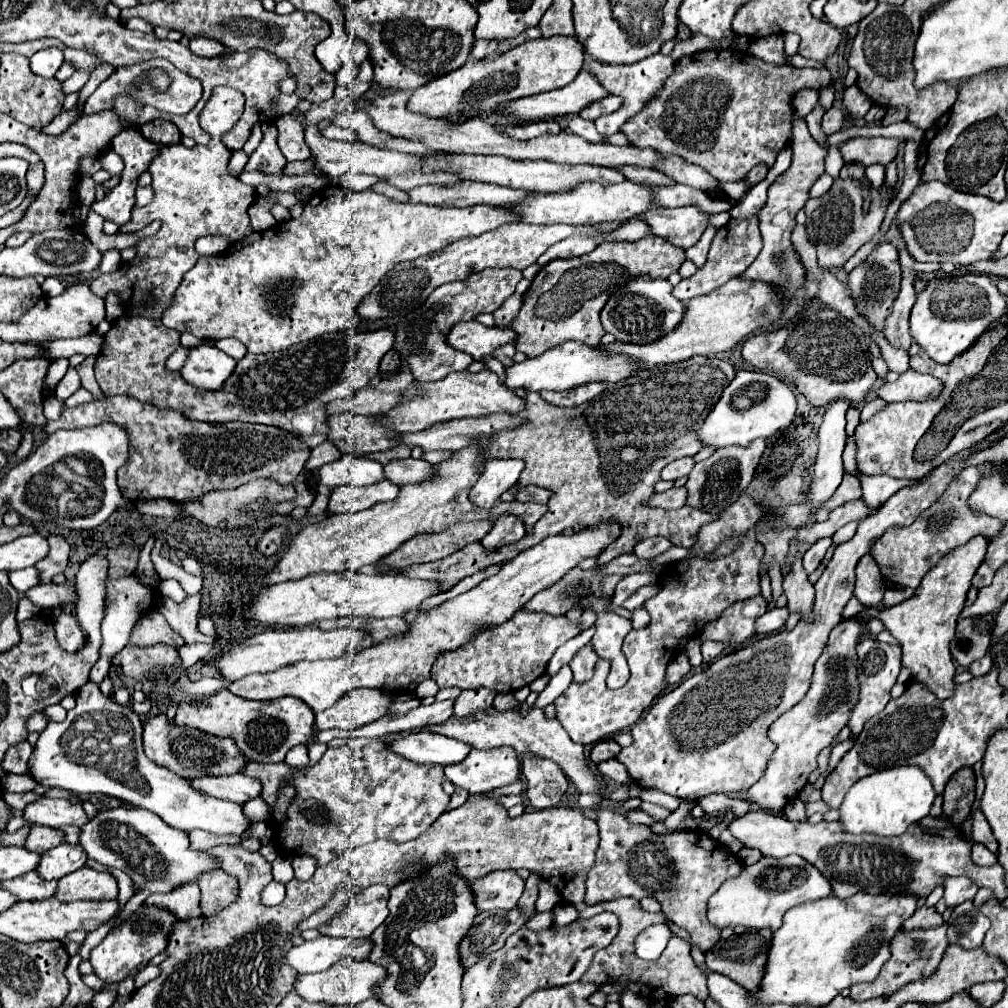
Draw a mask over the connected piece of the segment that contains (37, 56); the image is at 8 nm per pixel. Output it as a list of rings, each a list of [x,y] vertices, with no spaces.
[[[45,48],[45,50],[39,50],[35,52],[31,58],[31,70],[37,74],[37,76],[43,76],[43,78],[53,78],[53,74],[59,70],[59,66],[63,64],[63,52],[57,50],[57,48]]]

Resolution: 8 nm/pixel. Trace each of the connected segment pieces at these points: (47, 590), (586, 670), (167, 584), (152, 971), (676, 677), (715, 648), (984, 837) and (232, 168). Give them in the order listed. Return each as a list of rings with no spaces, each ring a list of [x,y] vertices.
[[[71,578],[63,584],[55,584],[55,582],[49,582],[49,584],[39,584],[35,588],[31,588],[29,592],[21,594],[25,598],[29,598],[35,606],[77,606],[79,602],[79,594],[77,594],[77,580]]]
[[[591,642],[585,644],[569,662],[571,670],[573,670],[573,676],[575,680],[583,682],[583,680],[589,680],[589,676],[593,676],[593,668],[595,668],[595,662],[597,662],[597,654],[593,652],[593,646]]]
[[[163,580],[163,582],[159,584],[159,592],[165,594],[165,596],[169,596],[169,598],[175,600],[175,602],[181,602],[181,600],[187,596],[187,594],[181,590],[181,586],[179,586],[177,580]]]
[[[147,964],[147,966],[143,966],[139,972],[137,972],[137,976],[135,976],[135,988],[141,988],[141,986],[145,986],[147,982],[151,982],[153,978],[157,978],[161,974],[161,970],[159,970],[159,966],[153,966],[153,964]]]
[[[679,654],[673,662],[669,662],[667,666],[667,684],[673,686],[673,684],[679,684],[681,682],[681,676],[687,676],[691,672],[691,664],[689,664],[689,658],[685,654]]]
[[[703,642],[701,644],[701,652],[703,652],[703,664],[713,662],[721,652],[725,650],[725,646],[721,642]]]
[[[979,808],[973,810],[973,832],[971,832],[971,836],[973,836],[973,842],[981,842],[991,852],[997,852],[995,836],[993,836],[993,832],[991,832],[991,828],[989,828],[989,824],[987,824],[987,820]]]
[[[243,150],[233,152],[233,154],[231,154],[231,158],[229,158],[229,164],[227,164],[229,172],[231,172],[233,176],[239,176],[239,174],[243,172],[243,168],[245,168],[247,160],[249,160],[249,156],[247,156]]]

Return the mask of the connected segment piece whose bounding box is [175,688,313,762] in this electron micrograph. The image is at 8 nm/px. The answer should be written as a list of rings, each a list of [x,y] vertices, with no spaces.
[[[227,688],[209,696],[203,704],[195,700],[185,700],[177,704],[177,724],[189,724],[203,732],[215,736],[231,736],[235,738],[239,750],[245,758],[253,762],[283,762],[285,754],[297,746],[307,744],[313,728],[313,712],[307,704],[297,698],[285,696],[273,702],[253,702],[229,694]]]

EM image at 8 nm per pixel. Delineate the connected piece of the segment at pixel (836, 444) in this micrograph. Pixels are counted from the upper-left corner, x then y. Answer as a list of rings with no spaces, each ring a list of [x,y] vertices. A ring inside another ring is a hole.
[[[835,400],[829,404],[823,424],[819,428],[819,454],[815,462],[815,474],[809,490],[809,504],[817,506],[833,496],[841,478],[843,470],[843,450],[845,450],[845,412],[849,408],[847,400]]]

